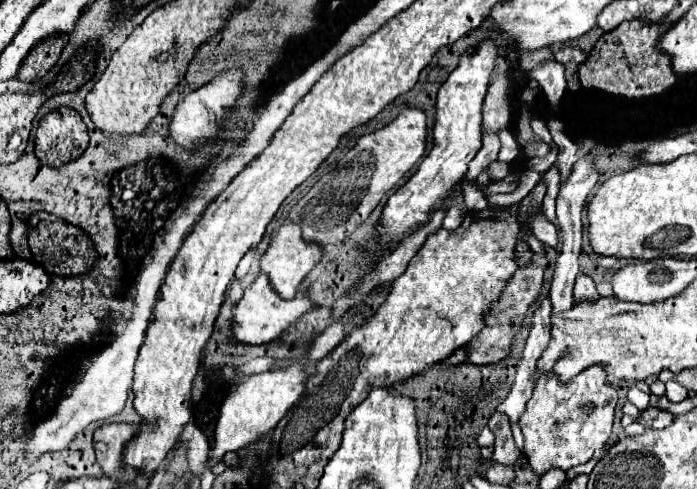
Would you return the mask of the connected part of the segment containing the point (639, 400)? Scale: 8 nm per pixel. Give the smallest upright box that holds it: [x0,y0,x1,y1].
[627,387,650,412]

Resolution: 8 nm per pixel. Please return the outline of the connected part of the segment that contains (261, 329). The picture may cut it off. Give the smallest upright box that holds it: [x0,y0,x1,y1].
[231,274,313,344]

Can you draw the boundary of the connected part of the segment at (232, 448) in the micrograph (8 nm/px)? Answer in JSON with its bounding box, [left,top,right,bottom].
[207,364,307,468]

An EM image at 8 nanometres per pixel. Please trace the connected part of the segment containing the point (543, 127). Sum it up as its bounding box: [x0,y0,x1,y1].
[531,116,554,147]

